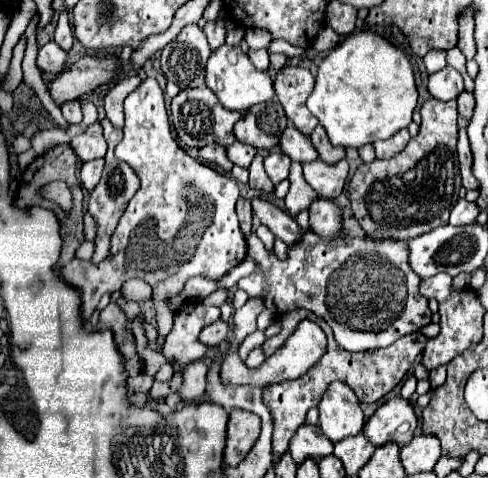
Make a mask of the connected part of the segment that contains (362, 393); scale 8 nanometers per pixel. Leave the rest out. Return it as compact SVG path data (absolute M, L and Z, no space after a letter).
M296 308L296 310L290 310L290 312L282 312L276 316L276 322L282 324L282 330L272 336L270 340L266 340L262 344L262 352L266 358L270 358L276 348L280 348L286 338L294 332L296 324L302 320L302 318L310 318L314 320L328 336L328 352L324 354L324 362L318 362L314 364L304 376L300 376L298 380L286 380L286 382L280 382L280 384L268 384L264 388L264 400L266 404L270 406L272 410L272 418L274 418L274 438L272 438L272 448L274 448L274 460L278 460L278 456L282 456L286 450L288 450L288 442L290 438L294 436L296 428L304 424L306 420L306 412L310 408L314 408L320 400L322 400L322 394L326 392L326 388L334 382L334 380L342 380L346 382L354 394L358 396L360 402L366 402L366 404L372 404L376 400L380 400L382 396L386 396L404 376L406 372L412 368L416 356L426 348L428 344L428 336L420 334L420 332L412 332L410 336L402 336L402 340L396 340L392 346L386 346L386 348L378 348L378 350L366 350L366 352L346 352L344 348L338 346L338 342L334 340L332 336L332 330L330 326L320 318L316 316L314 312L306 312L304 308Z

